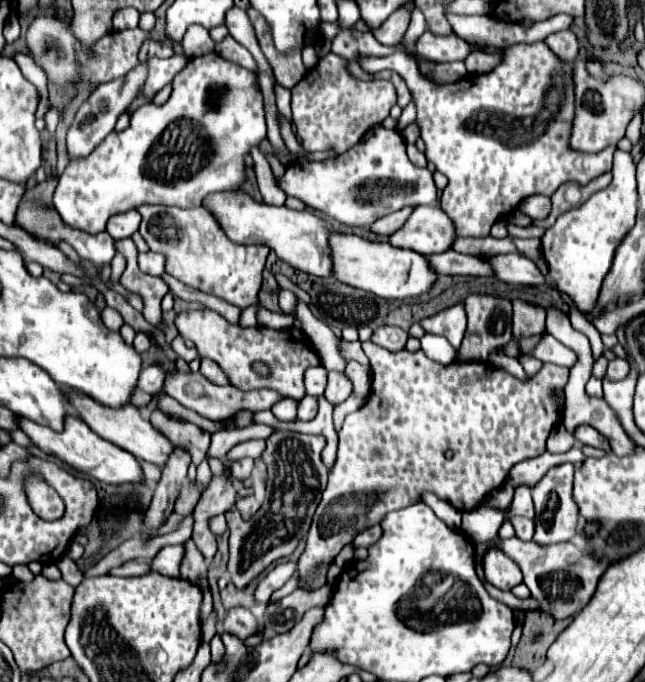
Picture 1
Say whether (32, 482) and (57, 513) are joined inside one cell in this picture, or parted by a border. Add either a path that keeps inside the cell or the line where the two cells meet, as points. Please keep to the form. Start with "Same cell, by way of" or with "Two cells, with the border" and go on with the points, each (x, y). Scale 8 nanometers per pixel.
Same cell, by way of (42, 503)

